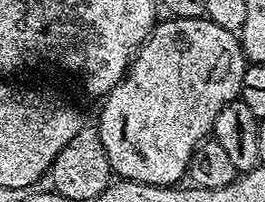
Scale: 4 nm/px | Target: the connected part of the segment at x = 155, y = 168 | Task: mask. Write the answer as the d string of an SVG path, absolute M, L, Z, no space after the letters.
M181 16L166 19L156 23L149 38L139 47L127 75L101 100L103 109L99 112L97 127L112 173L120 180L178 185L182 181L179 179L187 176L193 150L212 135L217 114L221 114L231 100L240 99L241 78L249 61L243 54L238 35L206 18Z

